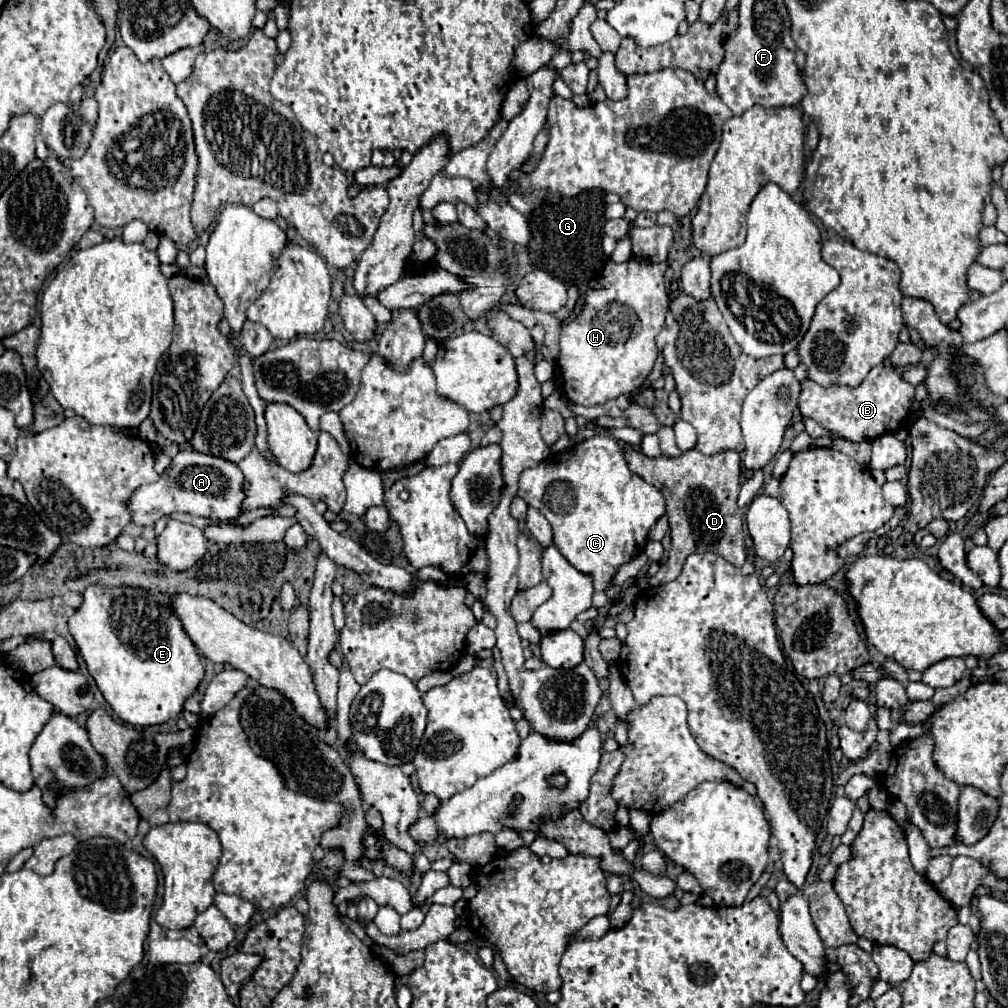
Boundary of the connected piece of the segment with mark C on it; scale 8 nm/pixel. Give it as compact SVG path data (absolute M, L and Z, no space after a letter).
M609 435L585 439L563 453L549 455L537 467L525 469L519 479L517 495L547 517L553 527L555 547L575 569L593 577L595 591L605 591L617 569L643 551L651 525L665 515L665 499L661 491L629 469L625 461L625 445Z

